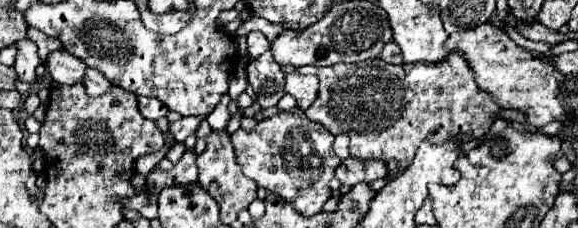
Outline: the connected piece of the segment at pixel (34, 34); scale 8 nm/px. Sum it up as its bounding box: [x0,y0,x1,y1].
[28,28,60,60]

